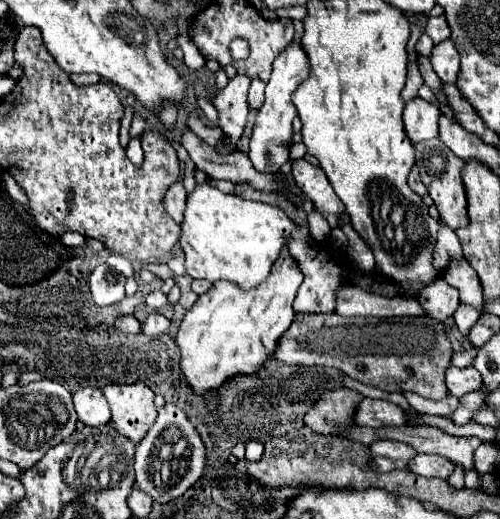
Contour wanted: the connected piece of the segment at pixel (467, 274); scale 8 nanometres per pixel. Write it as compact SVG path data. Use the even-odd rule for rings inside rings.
M465 258L463 262L455 262L455 266L447 266L447 274L443 274L443 280L447 280L453 288L459 290L461 302L475 308L483 306L479 278L475 276L475 270L465 262Z

